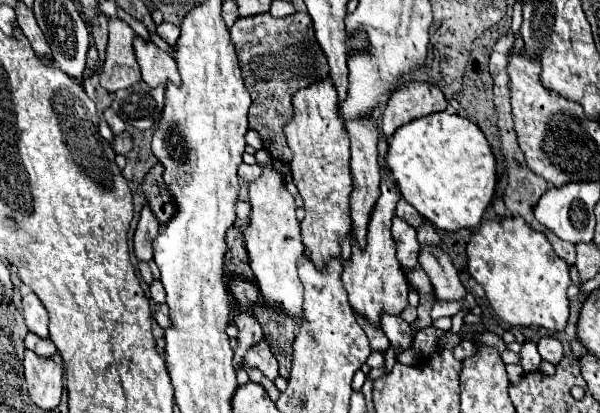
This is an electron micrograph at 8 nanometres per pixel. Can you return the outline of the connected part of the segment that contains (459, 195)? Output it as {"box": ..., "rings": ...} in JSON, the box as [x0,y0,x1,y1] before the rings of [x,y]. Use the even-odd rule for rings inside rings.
{"box":[386,111,496,231],"rings":[[[440,111],[402,125],[388,143],[386,165],[402,197],[444,231],[478,227],[496,189],[496,161],[484,133],[466,117]]]}

